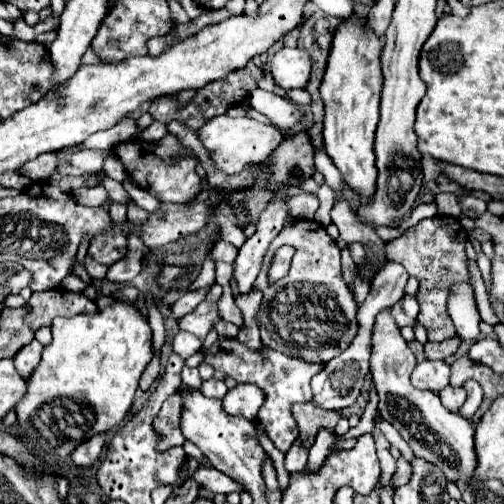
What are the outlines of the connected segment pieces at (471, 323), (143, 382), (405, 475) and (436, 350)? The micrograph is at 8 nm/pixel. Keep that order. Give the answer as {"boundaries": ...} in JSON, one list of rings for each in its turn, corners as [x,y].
{"boundaries":[[[[456,284],[450,288],[448,314],[462,340],[476,340],[480,336],[480,314],[474,302],[474,290],[468,284]]],[[[154,350],[152,362],[146,366],[146,370],[144,370],[142,378],[140,378],[140,388],[142,388],[142,390],[148,390],[148,388],[150,388],[150,384],[156,380],[158,372],[160,372],[160,356],[158,356],[158,354],[156,354],[156,350]]],[[[400,456],[400,458],[398,458],[396,474],[392,476],[392,484],[394,484],[394,486],[402,486],[402,484],[406,484],[406,482],[410,480],[410,476],[412,476],[412,468],[410,468],[410,464]]],[[[450,338],[450,340],[444,340],[444,342],[426,342],[424,344],[424,356],[428,360],[444,360],[448,356],[452,356],[456,352],[460,344],[460,338]]]]}

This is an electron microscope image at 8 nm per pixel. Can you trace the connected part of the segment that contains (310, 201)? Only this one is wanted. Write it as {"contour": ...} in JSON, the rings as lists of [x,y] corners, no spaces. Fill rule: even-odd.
{"contour":[[[296,192],[296,196],[292,196],[286,202],[286,210],[292,218],[314,218],[316,210],[318,210],[318,198],[316,194],[306,194],[306,192]]]}

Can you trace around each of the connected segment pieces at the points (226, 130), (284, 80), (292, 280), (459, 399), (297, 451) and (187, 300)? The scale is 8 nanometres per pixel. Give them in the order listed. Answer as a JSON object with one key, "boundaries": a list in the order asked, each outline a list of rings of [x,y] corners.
{"boundaries":[[[[226,114],[212,118],[208,124],[200,128],[198,134],[202,144],[212,152],[216,168],[220,168],[226,174],[238,174],[240,170],[252,164],[260,166],[284,140],[284,134],[270,124],[262,124],[254,118],[232,118]]],[[[282,48],[270,62],[270,74],[278,86],[304,88],[310,78],[310,56],[302,48]]],[[[294,220],[292,224],[286,224],[274,240],[274,248],[284,244],[296,248],[288,276],[272,284],[266,282],[266,272],[270,270],[268,262],[274,254],[270,248],[264,254],[262,270],[254,282],[254,288],[262,290],[264,294],[256,320],[260,328],[266,328],[270,332],[272,340],[268,344],[268,336],[264,336],[262,344],[306,362],[326,364],[344,348],[348,348],[348,344],[352,344],[352,338],[358,330],[356,302],[348,286],[342,282],[340,248],[326,234],[326,228],[316,220]]],[[[446,386],[444,390],[438,392],[438,396],[440,396],[444,408],[448,408],[448,410],[452,410],[452,412],[460,410],[460,406],[462,406],[464,400],[466,400],[466,392],[464,392],[462,388],[454,388],[454,386]]],[[[296,440],[290,446],[290,450],[286,452],[286,470],[288,472],[298,472],[306,466],[306,462],[308,462],[308,448],[304,448],[300,440]]],[[[200,288],[200,290],[194,290],[194,292],[188,292],[188,296],[184,296],[184,298],[180,298],[174,306],[172,306],[172,314],[176,316],[176,318],[182,318],[184,314],[188,314],[188,312],[192,312],[202,300],[204,300],[204,294],[208,292],[208,288]]]]}

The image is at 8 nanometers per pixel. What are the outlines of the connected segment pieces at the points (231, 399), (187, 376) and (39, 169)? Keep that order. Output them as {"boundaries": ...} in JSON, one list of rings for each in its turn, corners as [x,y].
{"boundaries":[[[[238,384],[222,398],[222,408],[230,416],[244,416],[256,420],[256,414],[264,402],[264,392],[254,384]]],[[[184,366],[184,370],[182,370],[182,382],[184,382],[184,386],[188,386],[188,388],[200,388],[202,378],[200,378],[200,374],[198,374],[198,368],[186,368],[186,366]]],[[[48,152],[48,154],[40,154],[36,160],[32,160],[32,162],[26,162],[22,168],[20,168],[20,172],[24,174],[24,176],[28,176],[32,182],[46,182],[54,172],[56,172],[56,168],[58,168],[58,164],[60,164],[60,156],[58,156],[58,152]]]]}

